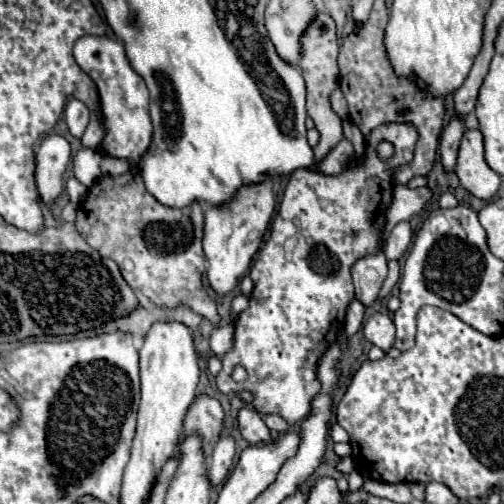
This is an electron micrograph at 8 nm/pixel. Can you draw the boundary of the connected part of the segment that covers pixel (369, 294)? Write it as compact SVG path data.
M379 251L377 255L369 255L359 259L353 265L353 283L355 283L355 297L365 305L371 307L379 299L379 291L387 277L387 259Z

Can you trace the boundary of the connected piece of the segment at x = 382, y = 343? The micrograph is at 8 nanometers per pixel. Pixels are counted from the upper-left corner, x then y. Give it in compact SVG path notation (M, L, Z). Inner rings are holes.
M375 313L375 315L371 315L369 321L365 323L363 335L365 335L373 345L377 345L379 349L387 351L387 349L393 347L393 343L395 343L395 325L393 325L393 321L391 321L389 315Z

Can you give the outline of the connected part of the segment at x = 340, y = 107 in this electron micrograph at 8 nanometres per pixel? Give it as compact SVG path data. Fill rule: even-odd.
M338 88L331 93L331 105L333 105L333 111L341 117L341 119L347 119L349 116L347 101Z

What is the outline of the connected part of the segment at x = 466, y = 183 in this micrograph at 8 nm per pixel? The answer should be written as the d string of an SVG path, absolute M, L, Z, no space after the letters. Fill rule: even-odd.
M467 129L463 133L455 173L459 177L461 187L465 187L471 195L479 199L491 199L497 193L501 177L483 159L481 131Z

